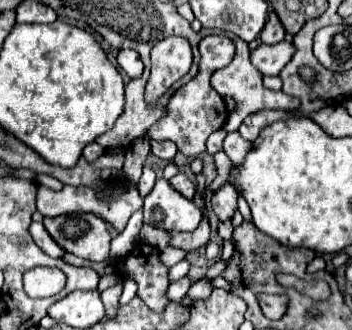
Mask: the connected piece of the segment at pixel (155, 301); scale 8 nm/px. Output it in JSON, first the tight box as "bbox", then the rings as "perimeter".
{"bbox":[118,248,170,312],"perimeter":[[[148,248],[144,252],[140,252],[142,256],[136,260],[122,260],[118,262],[118,270],[120,274],[124,274],[124,278],[130,278],[138,284],[138,292],[136,296],[154,312],[164,312],[168,298],[166,298],[166,290],[170,286],[170,278],[168,278],[168,266],[162,264],[162,260],[158,258],[158,252],[154,248]]]}

